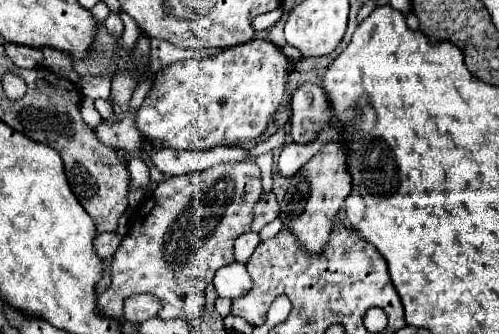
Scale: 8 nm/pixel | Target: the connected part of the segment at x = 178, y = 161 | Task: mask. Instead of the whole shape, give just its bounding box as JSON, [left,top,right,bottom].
[151,147,249,175]

